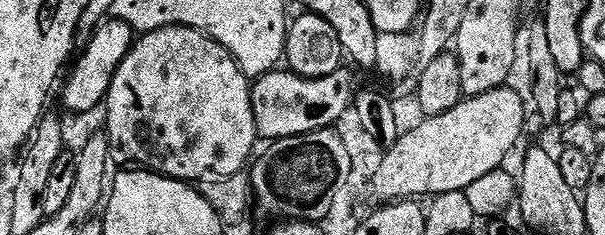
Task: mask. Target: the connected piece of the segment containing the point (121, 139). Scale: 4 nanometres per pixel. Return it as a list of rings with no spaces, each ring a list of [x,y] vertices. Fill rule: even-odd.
[[[161,27],[158,31],[147,31],[116,69],[110,92],[104,100],[104,134],[110,140],[110,154],[122,165],[137,165],[178,180],[235,175],[251,162],[254,139],[259,138],[254,127],[251,86],[251,80],[239,69],[237,61],[209,35],[193,27]]]

